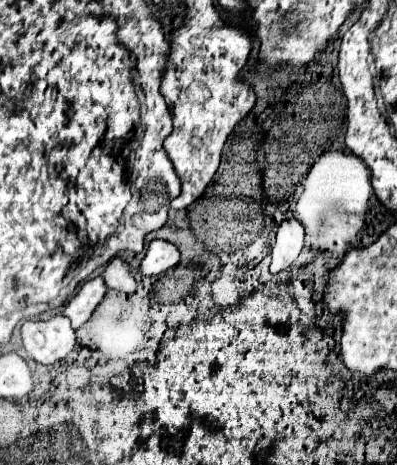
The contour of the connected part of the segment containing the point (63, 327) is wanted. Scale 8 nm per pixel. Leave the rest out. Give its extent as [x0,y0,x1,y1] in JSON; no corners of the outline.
[20,315,76,365]

